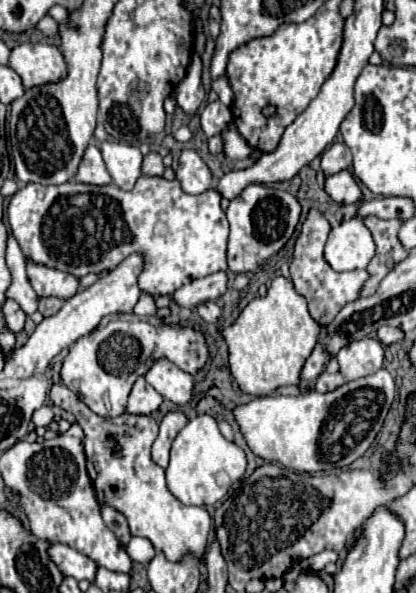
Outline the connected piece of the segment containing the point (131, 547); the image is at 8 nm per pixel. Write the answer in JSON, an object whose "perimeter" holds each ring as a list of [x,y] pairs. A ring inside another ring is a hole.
{"perimeter":[[[133,536],[133,538],[129,540],[129,544],[125,546],[125,550],[127,550],[127,554],[131,556],[131,560],[141,562],[141,564],[151,562],[151,558],[155,556],[153,544],[151,544],[147,538],[139,538],[139,536]]]}

